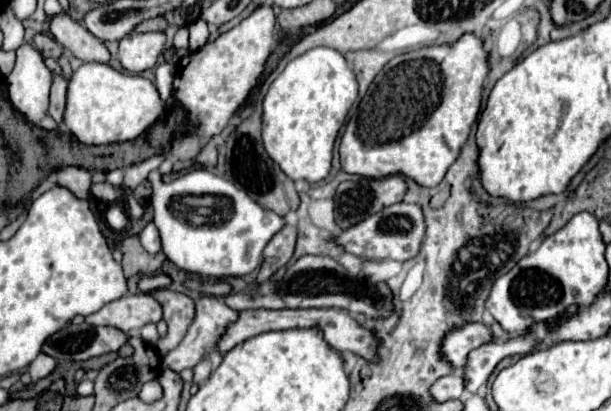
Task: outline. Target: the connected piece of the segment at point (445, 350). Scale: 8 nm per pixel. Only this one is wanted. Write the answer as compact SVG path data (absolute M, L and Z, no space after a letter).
M464 323L460 327L450 329L444 335L444 341L440 343L442 357L444 357L444 361L448 361L452 365L452 373L458 373L464 367L468 353L490 339L492 339L492 335L486 325Z

